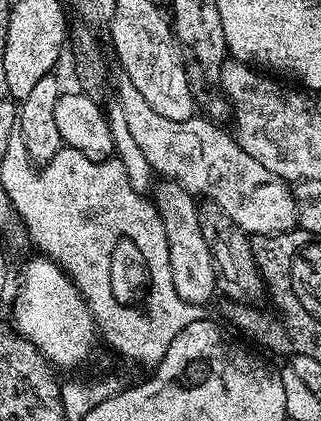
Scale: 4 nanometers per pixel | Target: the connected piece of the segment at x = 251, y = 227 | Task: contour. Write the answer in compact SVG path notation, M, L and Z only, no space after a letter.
M125 75L119 76L116 103L124 107L128 131L132 131L132 139L144 151L144 159L148 159L151 169L163 178L177 181L195 198L219 205L247 235L287 233L298 225L299 202L291 186L268 171L264 163L256 163L227 130L225 133L218 126L221 124L202 115L183 121L164 119L148 107L144 95L136 91L136 83Z

